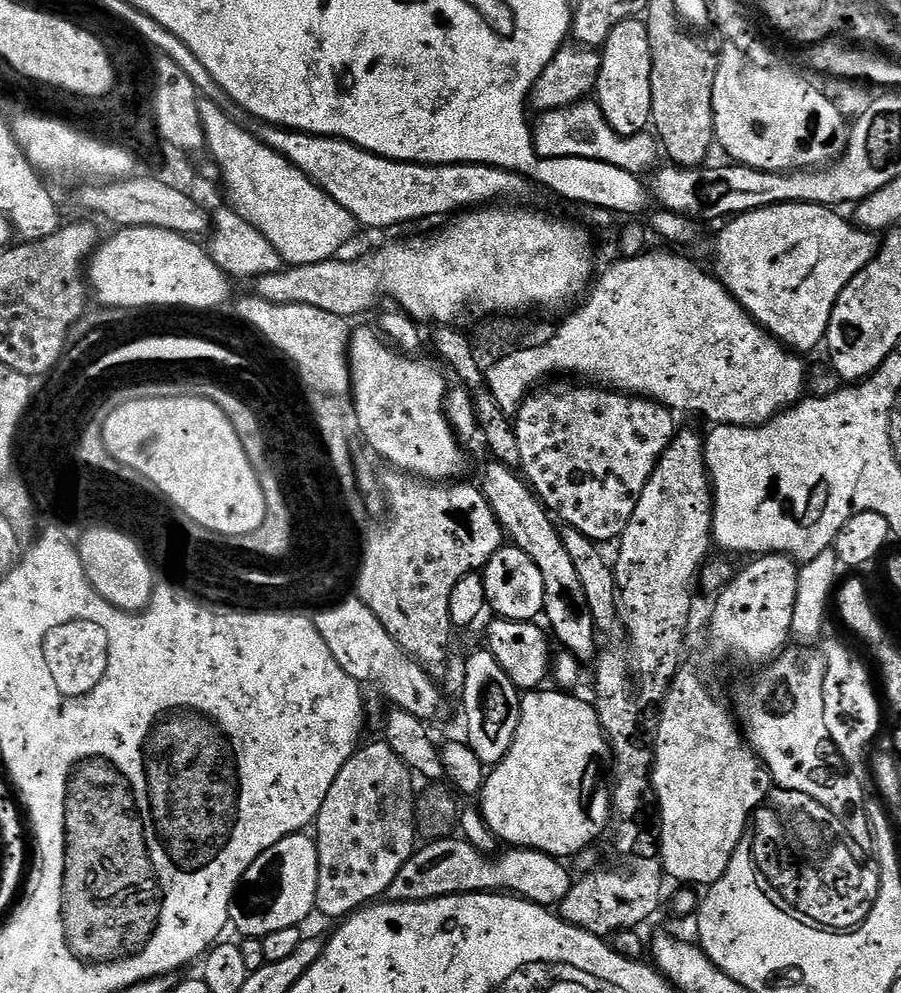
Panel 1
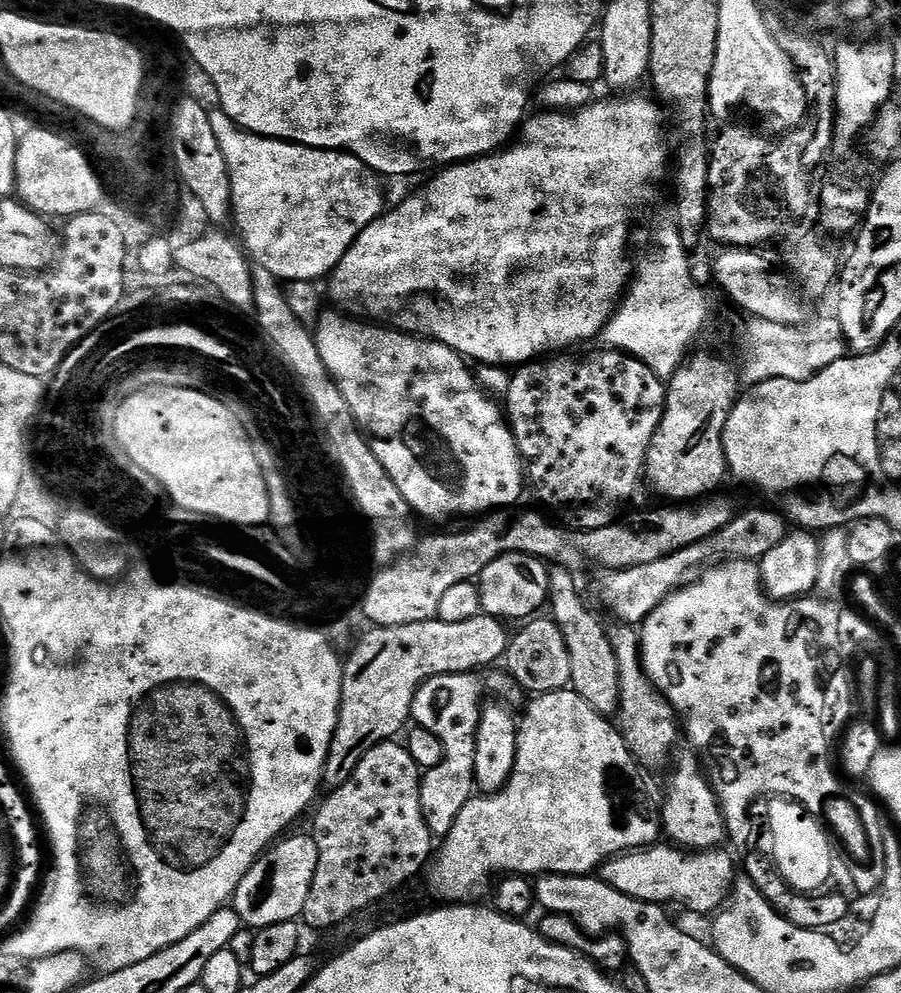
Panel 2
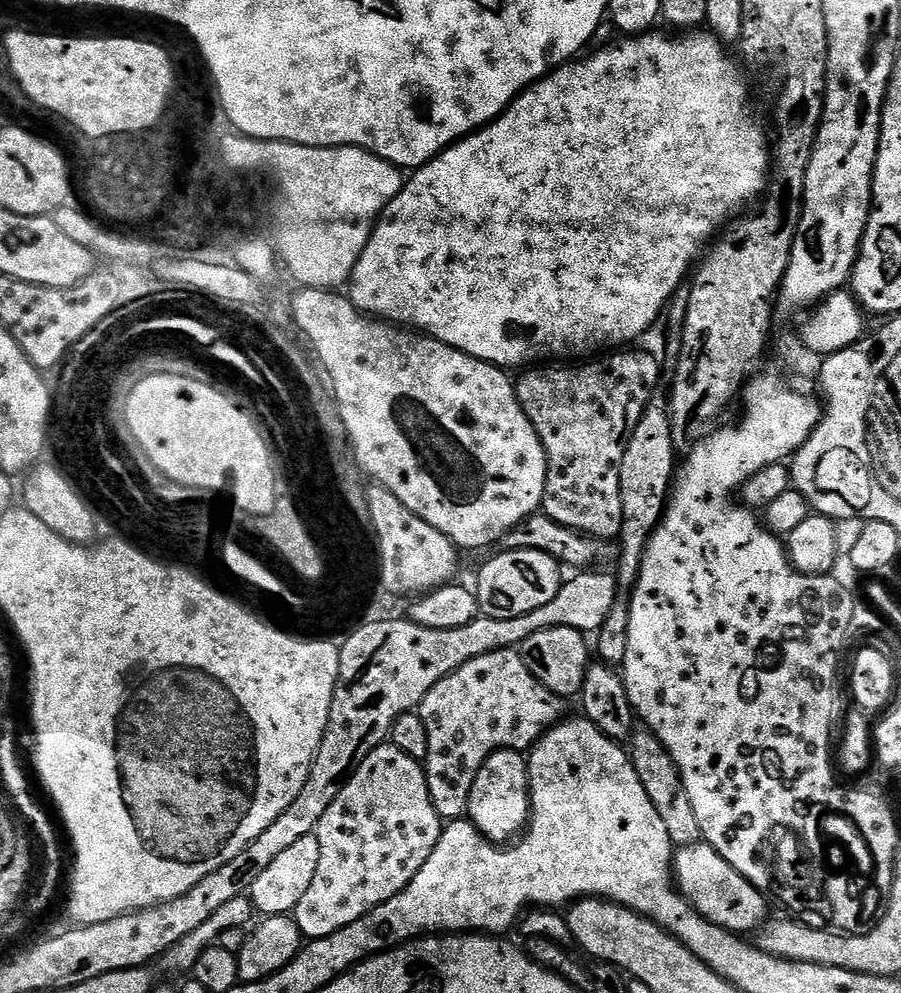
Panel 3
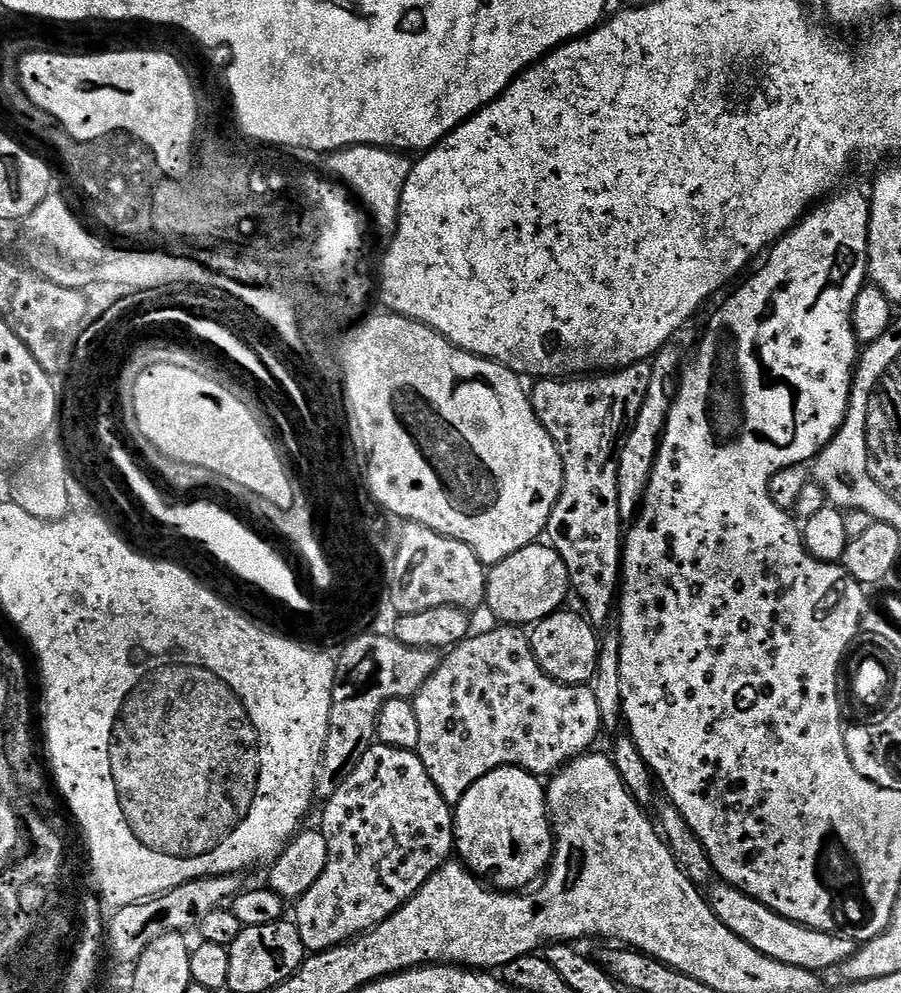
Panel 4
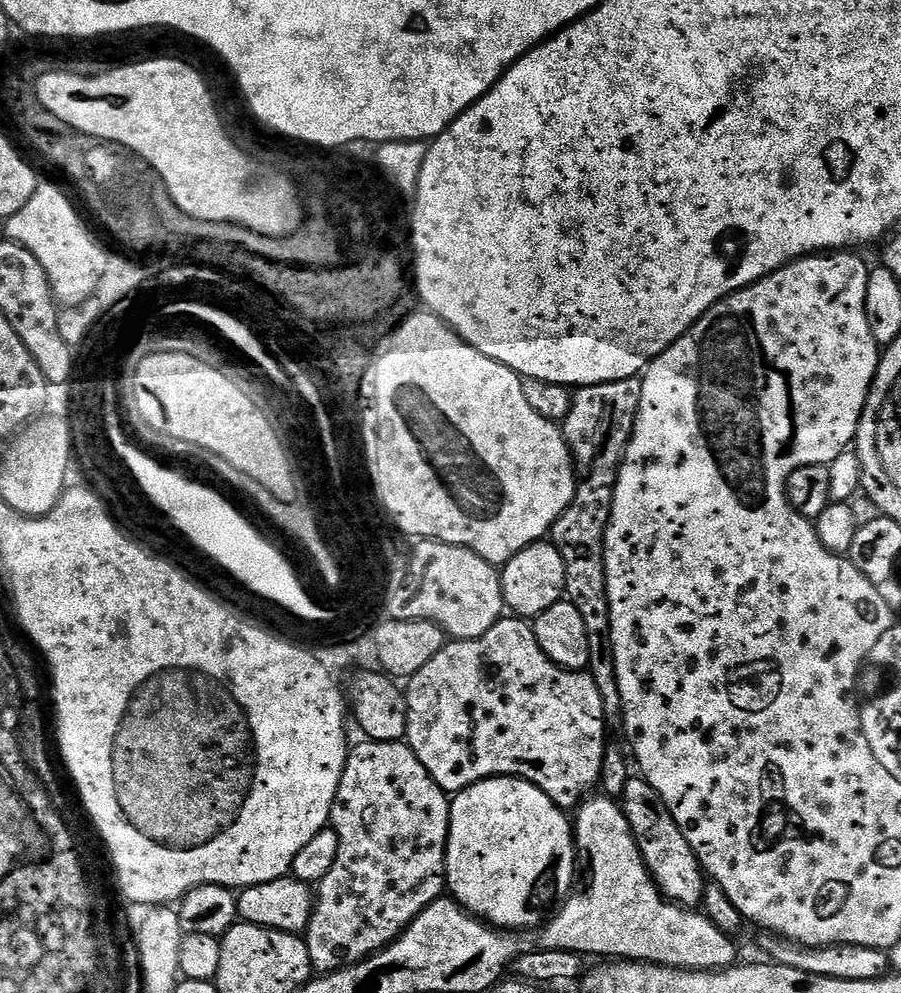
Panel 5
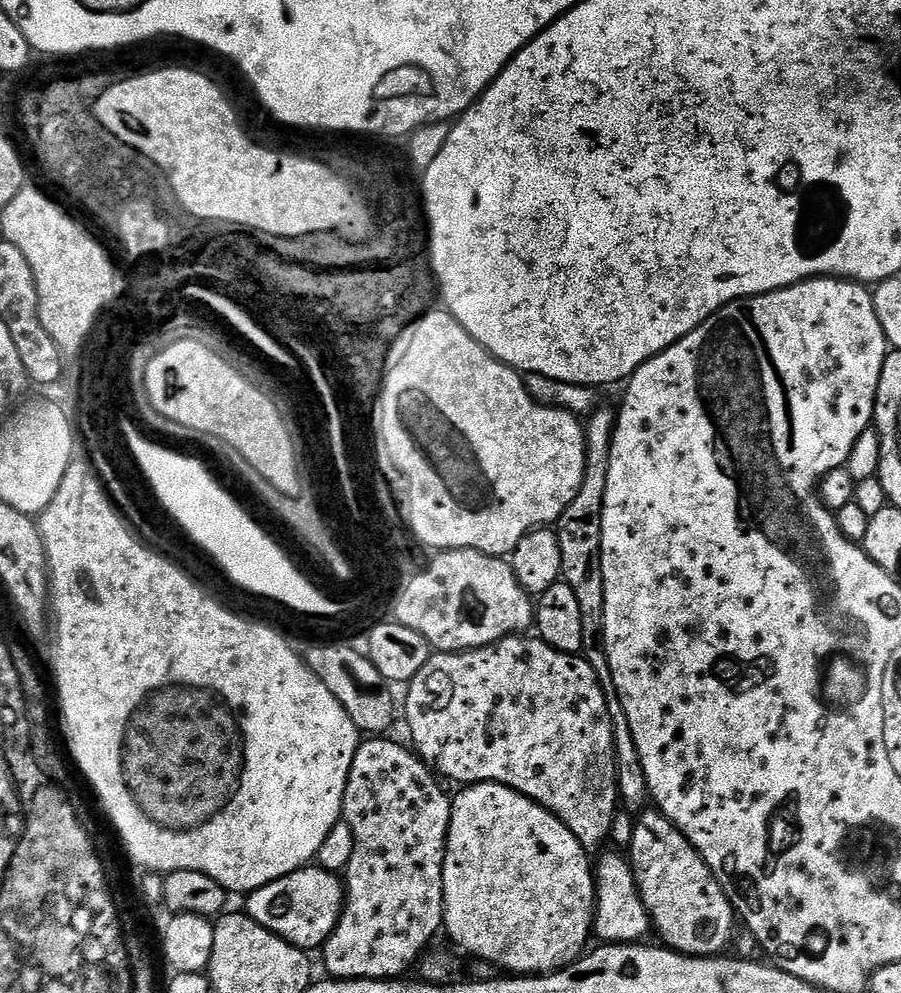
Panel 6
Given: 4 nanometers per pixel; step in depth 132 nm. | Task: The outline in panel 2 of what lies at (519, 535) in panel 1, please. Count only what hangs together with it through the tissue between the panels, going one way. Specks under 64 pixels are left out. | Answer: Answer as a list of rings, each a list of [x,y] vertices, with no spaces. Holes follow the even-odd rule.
[[[559,566],[553,567],[549,571],[548,587],[550,589],[550,609],[552,608],[550,618],[556,623],[558,630],[562,630],[562,638],[566,638],[566,650],[570,650],[571,691],[576,692],[582,698],[586,698],[586,702],[590,702],[590,706],[594,706],[594,710],[598,710],[598,714],[612,718],[617,715],[619,710],[618,660],[615,658],[606,624],[603,624],[588,609],[588,604],[584,601],[584,596],[580,593],[580,588],[572,576],[575,575],[569,569]]]

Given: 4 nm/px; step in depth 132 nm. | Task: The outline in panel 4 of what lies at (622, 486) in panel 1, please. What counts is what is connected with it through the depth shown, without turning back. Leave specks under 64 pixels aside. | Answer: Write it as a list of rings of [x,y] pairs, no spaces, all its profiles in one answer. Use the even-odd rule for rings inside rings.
[[[641,362],[632,364],[628,368],[621,368],[607,374],[588,374],[583,378],[540,378],[535,381],[536,384],[530,388],[530,399],[532,401],[532,409],[538,418],[538,422],[542,422],[542,426],[546,430],[546,434],[550,434],[550,438],[554,442],[554,446],[558,446],[558,454],[562,458],[562,470],[564,471],[564,481],[562,482],[562,494],[558,494],[558,502],[554,506],[554,510],[550,510],[550,522],[546,529],[546,540],[556,553],[562,558],[562,562],[566,562],[566,570],[568,571],[568,582],[574,596],[584,603],[582,607],[583,615],[593,626],[607,625],[608,619],[613,619],[614,609],[618,604],[618,589],[622,583],[622,521],[620,511],[618,510],[618,458],[622,454],[622,446],[626,446],[626,438],[630,434],[630,430],[634,426],[634,418],[638,418],[638,410],[642,410],[642,402],[646,398],[646,390],[650,390],[650,378],[652,377],[651,363]]]

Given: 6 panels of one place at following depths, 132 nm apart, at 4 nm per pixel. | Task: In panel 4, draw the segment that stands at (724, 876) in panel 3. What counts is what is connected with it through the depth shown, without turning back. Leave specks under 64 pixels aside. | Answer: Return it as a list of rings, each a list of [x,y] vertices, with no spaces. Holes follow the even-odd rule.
[[[713,883],[706,898],[715,916],[728,930],[733,930],[734,934],[742,938],[744,942],[750,943],[750,946],[753,946],[759,953],[766,954],[775,961],[798,966],[799,969],[808,969],[817,974],[823,973],[822,970],[828,970],[835,965],[836,967],[843,965],[853,956],[858,947],[857,941],[845,936],[816,931],[794,923],[792,920],[784,919],[754,897],[738,891],[731,884]]]

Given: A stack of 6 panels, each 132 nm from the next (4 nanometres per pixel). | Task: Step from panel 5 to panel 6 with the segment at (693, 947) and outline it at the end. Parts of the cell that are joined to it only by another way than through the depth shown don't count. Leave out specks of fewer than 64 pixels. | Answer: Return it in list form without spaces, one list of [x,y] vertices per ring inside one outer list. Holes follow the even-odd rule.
[[[608,850],[604,857],[594,864],[596,878],[596,915],[594,917],[594,936],[606,944],[635,944],[643,941],[650,932],[648,911],[640,897],[631,863],[624,860],[619,851]]]

